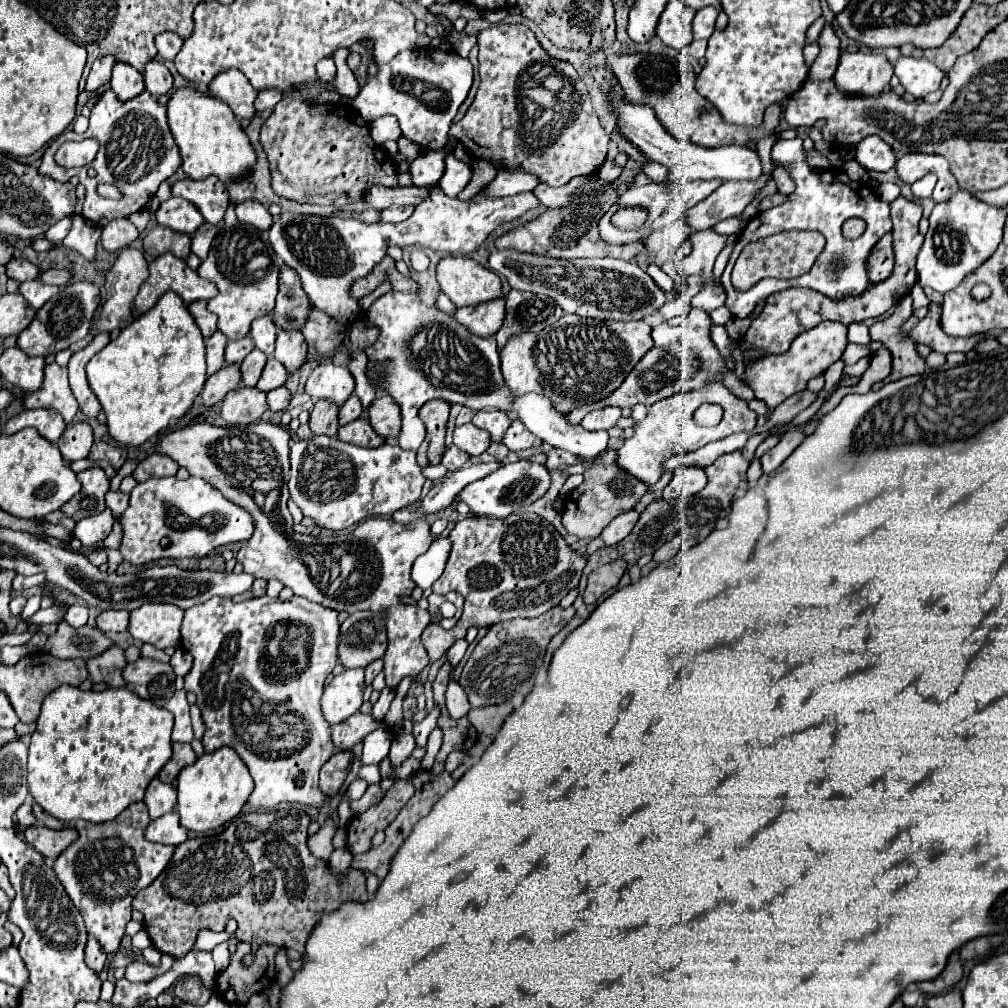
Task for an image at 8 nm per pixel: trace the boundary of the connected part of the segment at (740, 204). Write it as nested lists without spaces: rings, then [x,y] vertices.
[[[762,175],[756,183],[724,183],[696,207],[686,213],[686,221],[692,231],[704,231],[714,227],[722,219],[738,217],[754,195],[764,187],[766,177]]]

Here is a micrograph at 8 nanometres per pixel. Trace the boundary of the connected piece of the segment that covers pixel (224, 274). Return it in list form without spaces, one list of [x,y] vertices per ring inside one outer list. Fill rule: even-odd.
[[[230,205],[220,231],[216,233],[216,239],[212,241],[208,257],[198,267],[198,275],[216,283],[218,287],[218,295],[208,301],[208,311],[218,315],[218,329],[230,341],[246,337],[250,331],[250,323],[274,309],[280,265],[270,259],[268,249],[268,233],[240,223]]]

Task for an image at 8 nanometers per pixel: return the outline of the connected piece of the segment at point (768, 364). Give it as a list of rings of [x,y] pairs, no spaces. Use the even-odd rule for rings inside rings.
[[[824,321],[802,335],[798,335],[790,349],[782,355],[760,355],[746,365],[746,383],[754,389],[756,399],[762,399],[768,405],[768,411],[774,411],[784,399],[806,389],[808,379],[824,373],[834,361],[842,357],[842,351],[848,345],[848,327],[836,321]]]

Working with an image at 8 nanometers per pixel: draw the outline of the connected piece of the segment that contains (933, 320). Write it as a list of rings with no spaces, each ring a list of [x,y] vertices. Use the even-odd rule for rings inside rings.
[[[930,303],[928,305],[928,315],[924,319],[918,321],[918,325],[908,331],[906,335],[918,345],[918,343],[924,343],[928,345],[930,349],[938,351],[938,353],[950,353],[950,351],[962,351],[962,353],[968,353],[972,351],[980,341],[986,339],[986,333],[980,333],[980,335],[974,335],[970,339],[952,339],[948,337],[942,327],[940,327],[940,315],[942,315],[942,305],[940,303]]]

